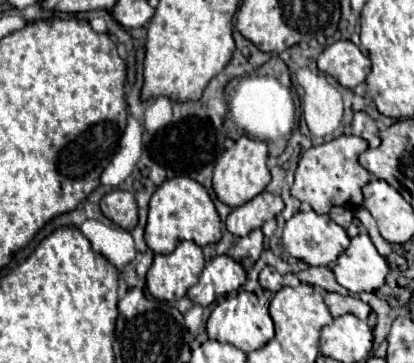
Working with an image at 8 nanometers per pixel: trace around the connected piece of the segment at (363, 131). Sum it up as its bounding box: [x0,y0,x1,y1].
[352,113,380,147]

